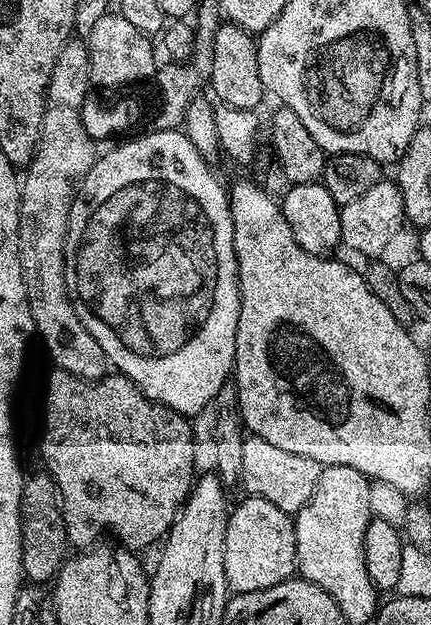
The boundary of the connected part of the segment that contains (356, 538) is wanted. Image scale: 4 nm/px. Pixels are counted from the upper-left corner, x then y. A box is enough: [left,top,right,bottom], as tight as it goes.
[295,465,373,589]

